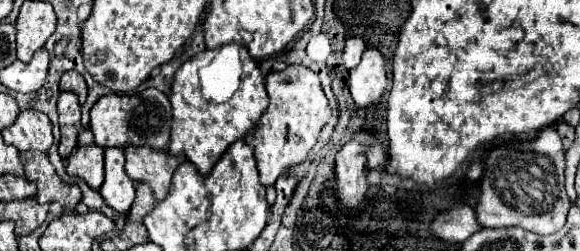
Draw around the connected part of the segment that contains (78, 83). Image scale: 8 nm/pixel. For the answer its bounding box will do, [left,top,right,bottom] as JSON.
[60,71,88,105]

